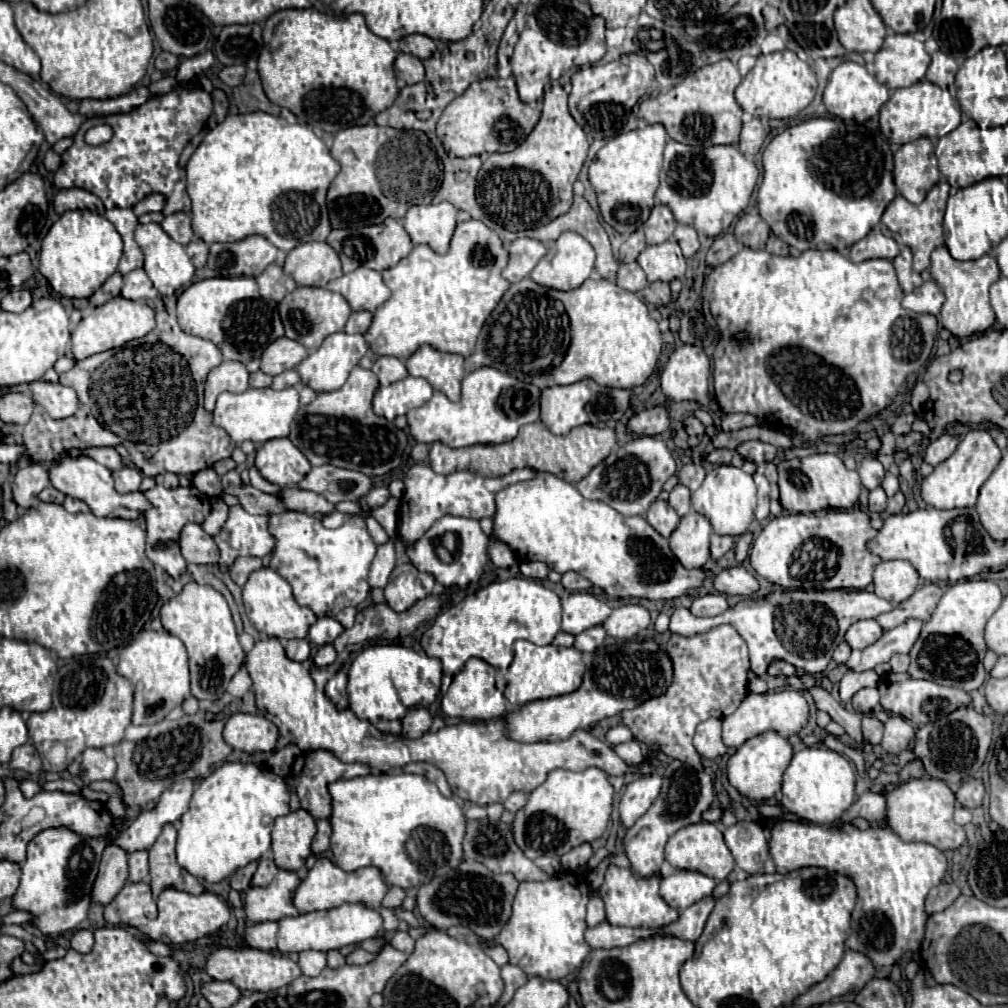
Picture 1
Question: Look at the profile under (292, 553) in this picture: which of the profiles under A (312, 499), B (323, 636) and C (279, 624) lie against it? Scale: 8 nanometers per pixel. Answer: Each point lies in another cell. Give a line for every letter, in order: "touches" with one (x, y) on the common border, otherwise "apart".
A: touches (305, 513)
B: touches (326, 616)
C: touches (292, 590)

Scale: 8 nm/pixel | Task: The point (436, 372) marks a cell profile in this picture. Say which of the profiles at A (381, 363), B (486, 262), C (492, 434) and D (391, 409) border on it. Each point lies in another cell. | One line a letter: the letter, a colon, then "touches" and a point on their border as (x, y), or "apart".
A: touches (406, 368)
B: touches (436, 349)
C: touches (448, 397)
D: touches (425, 379)

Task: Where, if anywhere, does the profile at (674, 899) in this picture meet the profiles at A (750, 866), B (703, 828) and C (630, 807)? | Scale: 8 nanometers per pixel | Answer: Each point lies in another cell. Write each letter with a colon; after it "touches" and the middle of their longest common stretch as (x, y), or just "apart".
A: apart
B: touches (698, 871)
C: apart

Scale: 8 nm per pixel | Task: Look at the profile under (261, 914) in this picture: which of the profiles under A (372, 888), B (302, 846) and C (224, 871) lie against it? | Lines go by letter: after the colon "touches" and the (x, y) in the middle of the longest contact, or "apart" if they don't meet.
A: touches (293, 896)
B: touches (289, 870)
C: apart

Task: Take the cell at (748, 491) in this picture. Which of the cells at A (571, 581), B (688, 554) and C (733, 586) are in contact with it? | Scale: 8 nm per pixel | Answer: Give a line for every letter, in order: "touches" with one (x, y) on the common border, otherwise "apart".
A: apart
B: touches (706, 518)
C: apart

